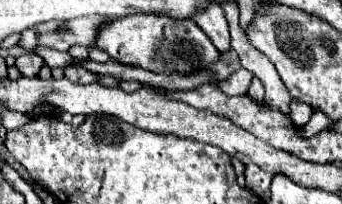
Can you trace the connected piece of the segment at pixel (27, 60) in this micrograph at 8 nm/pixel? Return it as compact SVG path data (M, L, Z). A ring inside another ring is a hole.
M30 52L16 58L16 68L18 68L18 72L20 72L22 76L26 76L26 78L36 76L38 70L42 68L42 64L44 64L44 60L42 60L38 54L30 54Z

